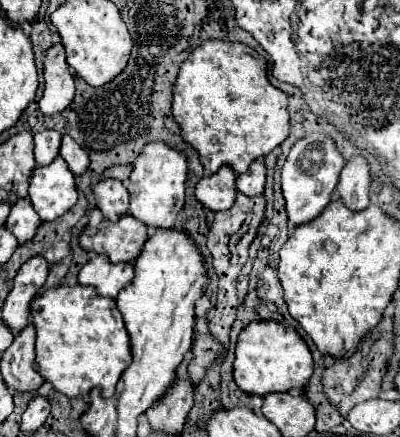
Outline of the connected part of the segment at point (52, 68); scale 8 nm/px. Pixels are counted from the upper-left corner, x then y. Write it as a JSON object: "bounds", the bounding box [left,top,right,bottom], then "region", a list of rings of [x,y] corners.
{"bounds":[39,44,75,114],"region":[[[55,44],[53,48],[49,48],[45,56],[43,76],[45,76],[45,92],[43,98],[39,100],[41,112],[43,114],[63,112],[73,102],[75,96],[75,82],[65,62],[63,44]]]}

